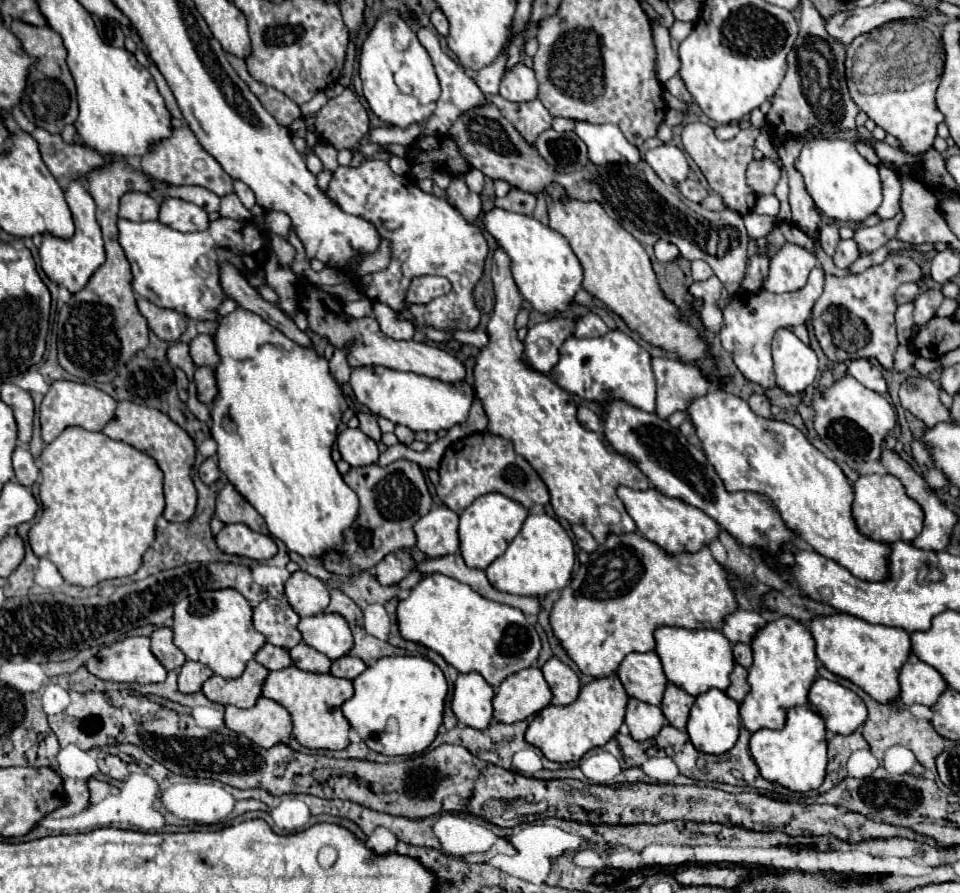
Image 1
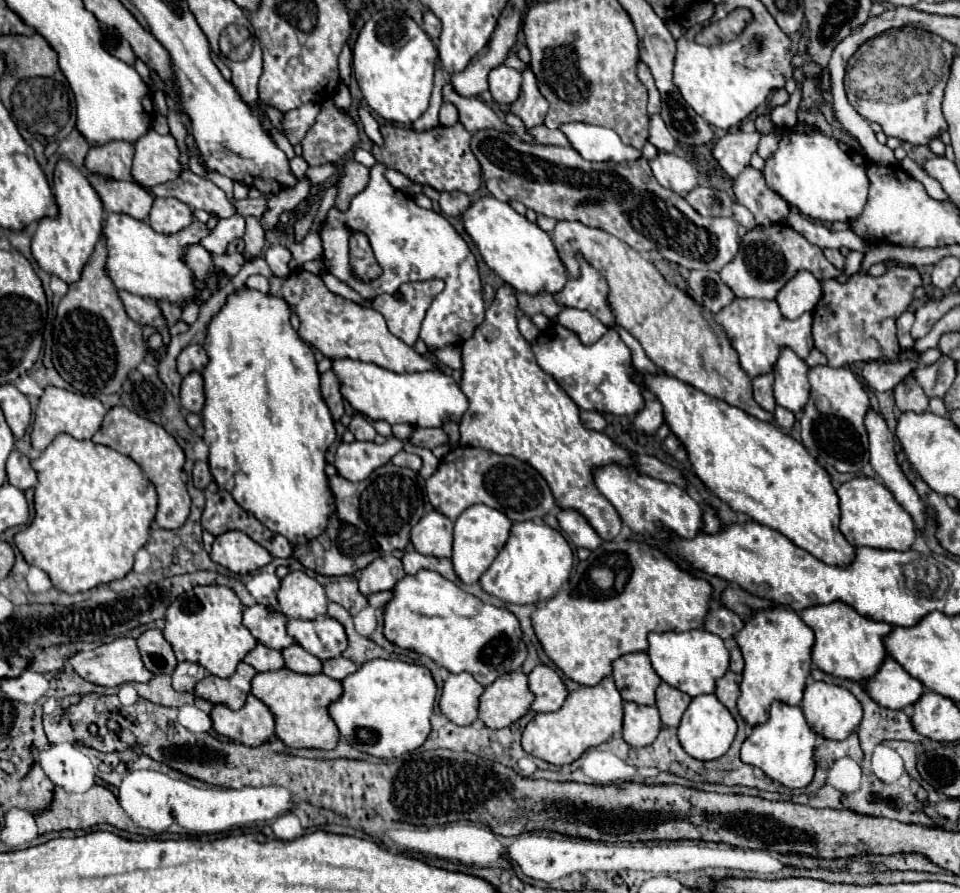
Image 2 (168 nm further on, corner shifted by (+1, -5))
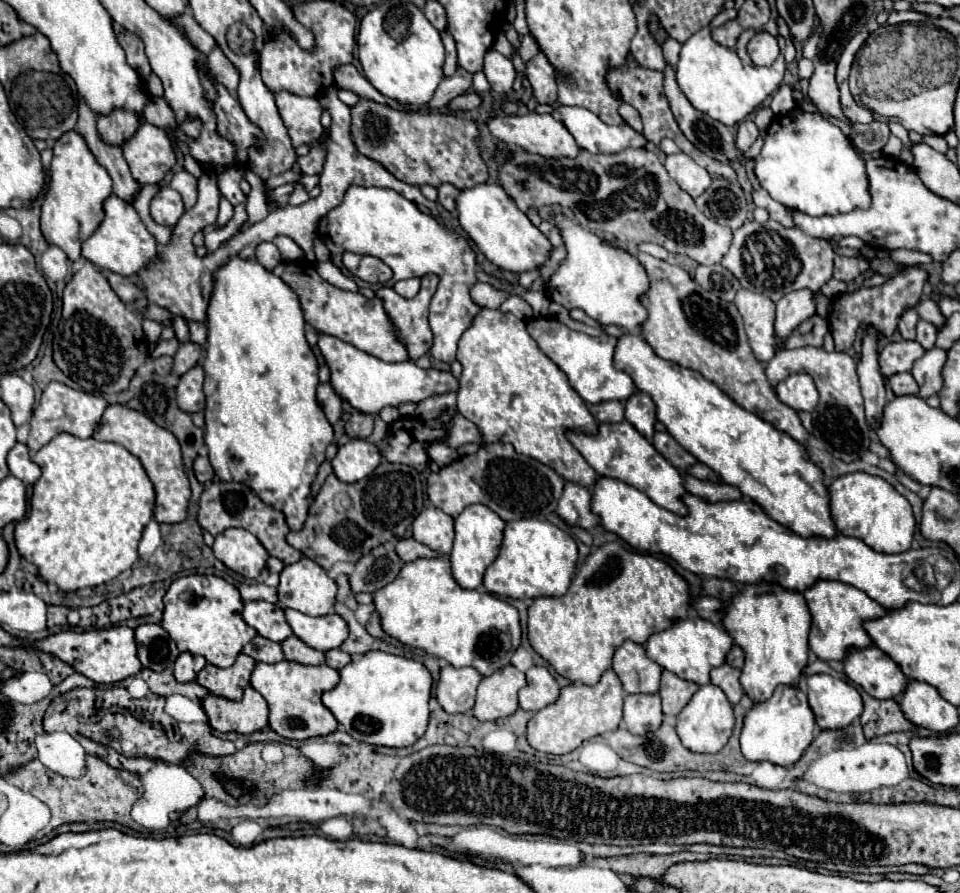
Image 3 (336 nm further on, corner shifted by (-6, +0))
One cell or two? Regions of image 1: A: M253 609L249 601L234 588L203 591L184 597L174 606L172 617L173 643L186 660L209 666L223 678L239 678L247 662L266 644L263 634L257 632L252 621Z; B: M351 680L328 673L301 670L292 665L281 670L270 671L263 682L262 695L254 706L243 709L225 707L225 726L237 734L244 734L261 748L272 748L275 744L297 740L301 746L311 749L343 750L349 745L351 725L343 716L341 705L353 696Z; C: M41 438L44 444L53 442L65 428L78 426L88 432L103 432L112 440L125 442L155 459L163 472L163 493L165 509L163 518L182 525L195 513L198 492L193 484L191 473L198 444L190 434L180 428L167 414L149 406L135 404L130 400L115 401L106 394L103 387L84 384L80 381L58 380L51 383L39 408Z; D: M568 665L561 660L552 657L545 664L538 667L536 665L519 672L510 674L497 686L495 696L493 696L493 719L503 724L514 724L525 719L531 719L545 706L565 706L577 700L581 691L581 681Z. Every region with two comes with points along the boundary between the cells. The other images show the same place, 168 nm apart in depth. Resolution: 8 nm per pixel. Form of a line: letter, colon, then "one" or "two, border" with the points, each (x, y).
A: one
B: two, border (261, 695), (274, 699), (288, 712), (290, 715), (292, 738)
C: two, border (118, 401), (112, 417), (102, 427), (102, 431)
D: two, border (540, 667), (540, 672), (550, 689), (550, 704)

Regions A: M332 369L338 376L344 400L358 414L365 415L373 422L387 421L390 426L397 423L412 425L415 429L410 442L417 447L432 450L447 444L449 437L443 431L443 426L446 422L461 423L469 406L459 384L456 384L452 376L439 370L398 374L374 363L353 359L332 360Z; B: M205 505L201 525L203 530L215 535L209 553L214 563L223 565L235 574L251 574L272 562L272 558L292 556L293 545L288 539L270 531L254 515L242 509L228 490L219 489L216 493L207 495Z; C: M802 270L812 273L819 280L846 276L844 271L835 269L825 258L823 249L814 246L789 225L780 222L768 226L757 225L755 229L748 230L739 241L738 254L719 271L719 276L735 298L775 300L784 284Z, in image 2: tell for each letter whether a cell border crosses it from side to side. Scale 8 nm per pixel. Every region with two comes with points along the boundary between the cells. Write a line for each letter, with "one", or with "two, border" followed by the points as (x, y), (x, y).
A: two, border (415, 428), (417, 426), (442, 428)
B: two, border (215, 536), (230, 529), (241, 530), (253, 538), (273, 557)
C: one

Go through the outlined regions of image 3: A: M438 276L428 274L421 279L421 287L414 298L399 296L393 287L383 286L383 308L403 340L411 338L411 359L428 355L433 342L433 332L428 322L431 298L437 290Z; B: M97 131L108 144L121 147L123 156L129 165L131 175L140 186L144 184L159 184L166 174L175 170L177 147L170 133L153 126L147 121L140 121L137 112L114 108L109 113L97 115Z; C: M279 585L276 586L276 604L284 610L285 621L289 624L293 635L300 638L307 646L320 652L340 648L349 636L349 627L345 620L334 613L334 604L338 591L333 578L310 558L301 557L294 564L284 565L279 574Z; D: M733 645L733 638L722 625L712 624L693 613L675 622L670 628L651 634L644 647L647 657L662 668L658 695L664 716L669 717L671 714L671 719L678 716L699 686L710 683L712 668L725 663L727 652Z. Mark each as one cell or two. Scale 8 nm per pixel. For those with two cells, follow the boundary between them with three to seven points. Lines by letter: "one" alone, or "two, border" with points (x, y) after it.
A: one
B: two, border (140, 121), (134, 132), (121, 146)
C: two, border (284, 611), (288, 607), (309, 615), (324, 615), (332, 612)
D: two, border (662, 669), (668, 669), (681, 678), (693, 681), (698, 686)

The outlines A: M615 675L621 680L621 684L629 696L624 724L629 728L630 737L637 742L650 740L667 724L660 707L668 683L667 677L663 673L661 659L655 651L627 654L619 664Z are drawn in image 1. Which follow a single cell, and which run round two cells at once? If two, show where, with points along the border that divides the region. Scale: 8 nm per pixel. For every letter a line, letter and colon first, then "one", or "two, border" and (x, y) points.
A: two, border (629, 697), (636, 697), (642, 701), (659, 705)

